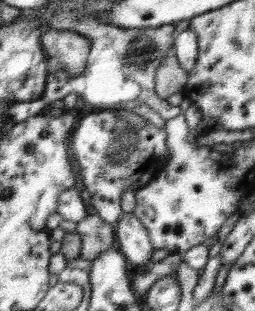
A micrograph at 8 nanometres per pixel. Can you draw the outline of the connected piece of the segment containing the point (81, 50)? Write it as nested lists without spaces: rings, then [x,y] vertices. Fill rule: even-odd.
[[[52,28],[40,34],[40,43],[48,57],[56,57],[66,66],[68,74],[84,70],[92,49],[92,43],[84,35]]]

